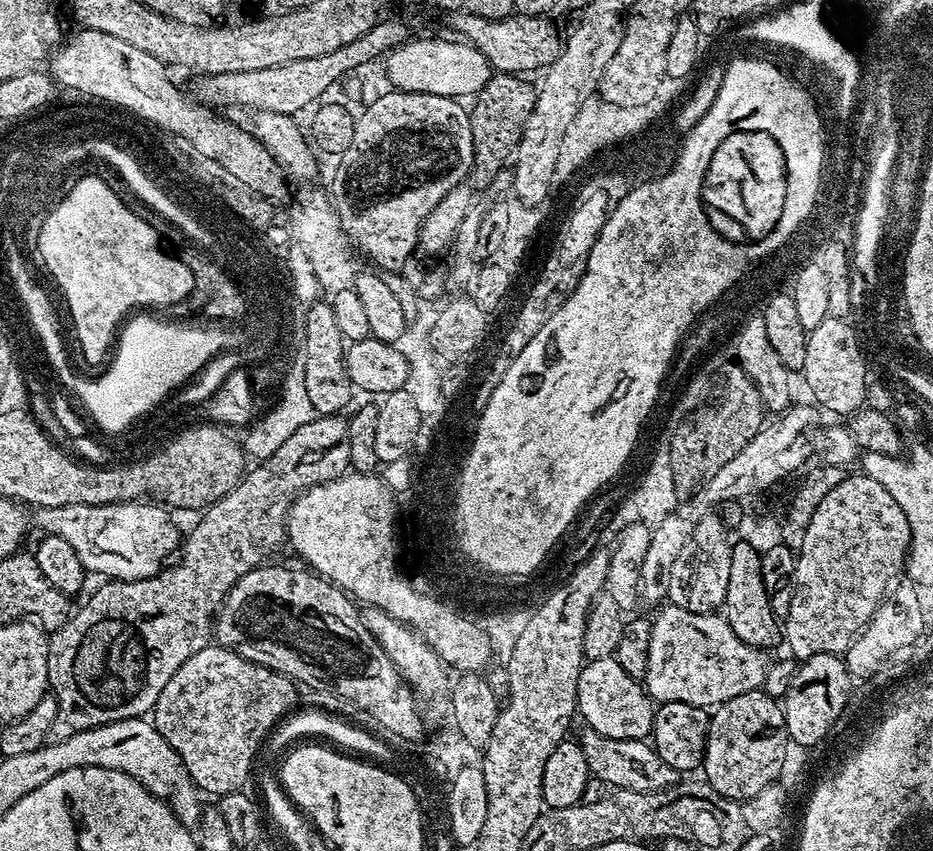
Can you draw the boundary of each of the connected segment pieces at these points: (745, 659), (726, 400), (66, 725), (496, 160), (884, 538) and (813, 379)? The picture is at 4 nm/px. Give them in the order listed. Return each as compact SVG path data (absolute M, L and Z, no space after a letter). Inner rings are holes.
M673 604L661 607L657 612L660 613L651 617L650 662L646 664L646 674L642 681L653 701L660 704L686 702L690 706L708 710L713 706L730 702L730 698L738 698L738 694L764 688L764 679L770 670L770 664L764 657L767 655L761 649L746 646L746 642L742 642L742 638L738 638L738 634L730 630L723 615L711 612L690 614L690 610L682 610Z
M737 361L721 365L722 393L715 410L702 412L684 422L674 438L670 455L672 480L680 502L689 500L710 478L722 470L762 429L766 422L766 409L757 387Z
M337 414L335 416L316 416L314 420L306 422L304 426L299 426L298 430L294 430L290 434L290 438L286 442L282 442L278 446L278 450L274 450L274 454L270 454L266 459L259 461L255 465L257 468L249 467L244 475L241 476L240 481L221 500L203 509L201 516L204 517L197 522L196 529L189 536L187 533L186 539L183 541L182 552L188 555L185 560L177 559L175 562L169 563L163 570L157 572L156 575L145 580L108 580L101 583L104 585L77 612L75 609L69 615L65 624L49 635L48 687L51 695L56 697L56 713L52 723L52 736L56 740L67 740L71 735L78 734L79 731L90 730L92 727L100 727L103 724L118 722L122 719L144 718L151 713L158 702L158 694L162 694L166 682L170 682L170 678L174 678L178 666L182 666L182 662L186 662L186 658L198 654L198 650L207 648L213 643L214 621L217 612L224 601L224 597L238 582L238 578L242 578L250 570L261 567L269 559L267 556L271 554L272 548L278 547L280 543L282 545L285 543L288 511L290 506L296 501L296 497L305 488L313 488L316 484L325 484L331 480L337 480L339 476L345 475L349 471L351 456L348 423L349 421L343 415Z
M510 72L492 74L486 86L474 96L470 104L471 137L474 142L472 169L468 172L467 185L477 193L484 192L500 176L504 167L516 155L522 134L526 130L526 122L530 122L530 114L536 105L538 91L531 79Z
M865 474L857 475L845 475L844 480L839 482L838 486L835 486L834 490L831 490L826 495L826 498L819 503L817 510L813 514L813 518L810 519L810 524L806 526L805 538L802 540L802 544L796 552L796 569L792 575L790 614L782 621L782 640L785 645L788 643L788 648L796 655L795 659L797 661L808 660L814 654L844 654L849 646L851 646L853 640L857 639L862 631L867 628L875 612L880 610L885 603L883 602L884 587L887 586L888 580L894 579L896 571L899 570L900 572L909 559L911 528L901 507L898 506L898 503L894 502L894 498L874 478L870 478Z
M828 315L819 326L814 326L806 340L806 362L802 369L802 377L814 390L817 405L828 414L837 412L842 416L840 418L848 418L865 407L870 381L870 365L860 349L858 332L850 325L848 320L839 320Z

